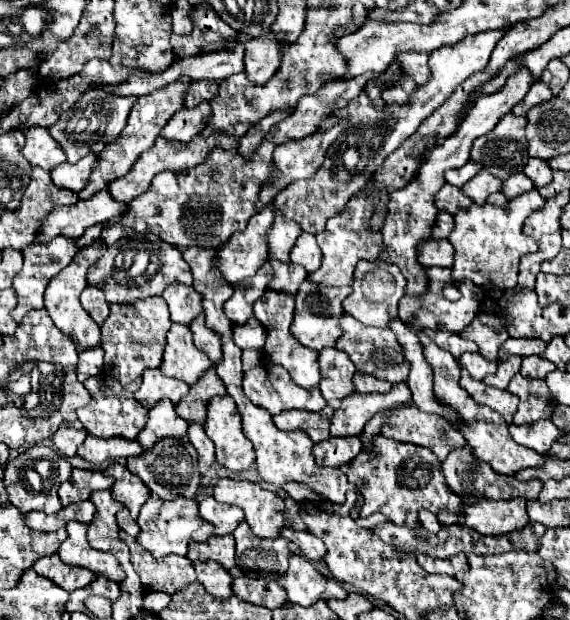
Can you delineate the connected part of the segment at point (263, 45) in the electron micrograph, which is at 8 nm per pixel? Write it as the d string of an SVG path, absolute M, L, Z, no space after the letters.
M265 34L245 42L245 74L253 84L267 84L281 64L279 38Z

